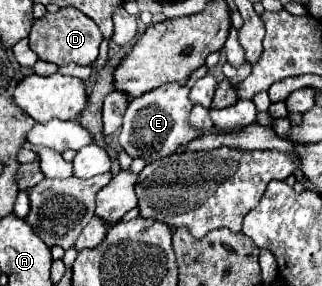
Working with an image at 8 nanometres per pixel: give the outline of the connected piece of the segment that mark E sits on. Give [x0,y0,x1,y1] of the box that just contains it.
[118,84,210,162]

